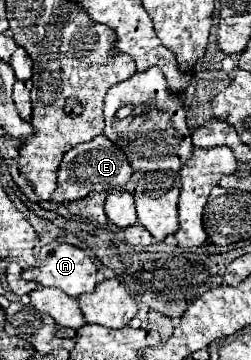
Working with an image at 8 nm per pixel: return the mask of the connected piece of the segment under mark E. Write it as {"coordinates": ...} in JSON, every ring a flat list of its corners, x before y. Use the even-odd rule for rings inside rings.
{"coordinates":[[97,136,91,142,79,144,71,148,61,162,59,168,59,180,57,180,57,190,51,194,51,202,73,202,81,200,91,192,115,192,117,188,125,186,133,174,133,168,127,160,127,156,113,144,109,142,107,136]]}

